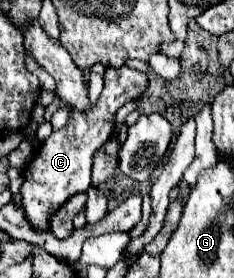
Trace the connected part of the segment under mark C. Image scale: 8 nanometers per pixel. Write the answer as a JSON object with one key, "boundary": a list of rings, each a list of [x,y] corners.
{"boundary":[[[119,67],[107,69],[105,87],[97,105],[91,111],[71,111],[67,125],[59,131],[53,131],[49,139],[43,141],[35,159],[25,169],[25,181],[21,185],[21,207],[29,225],[37,233],[49,231],[49,217],[57,213],[73,195],[83,193],[91,187],[91,157],[93,153],[109,139],[111,131],[115,129],[115,113],[129,101],[135,101],[145,95],[149,87],[149,77],[141,71]]]}

